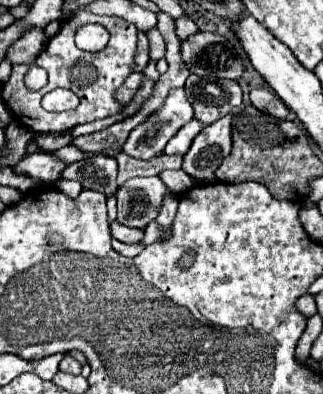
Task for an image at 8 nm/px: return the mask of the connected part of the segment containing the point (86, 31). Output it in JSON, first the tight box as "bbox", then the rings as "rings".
{"bbox":[76,25,109,53],"rings":[[[82,25],[76,33],[76,45],[83,51],[95,53],[101,51],[108,43],[109,33],[104,25]]]}

